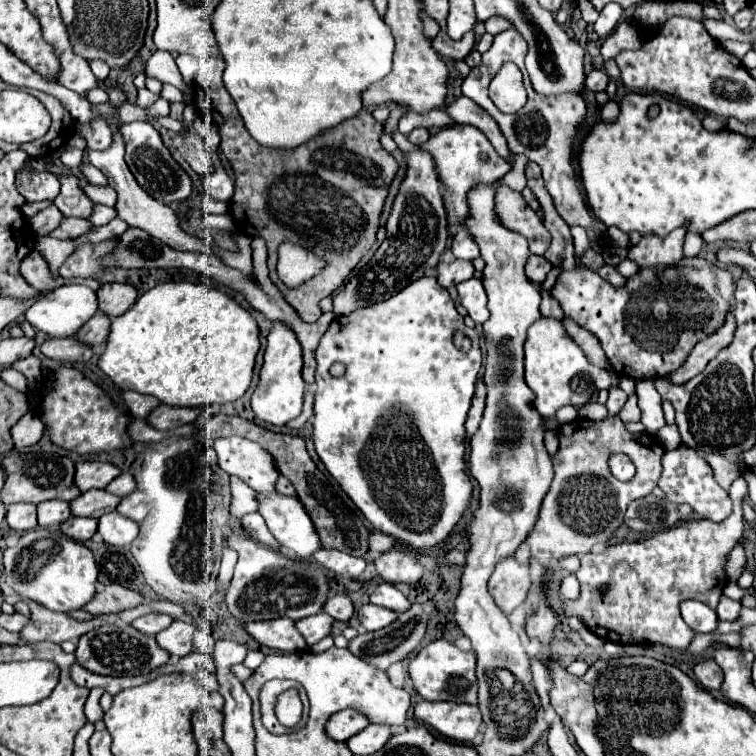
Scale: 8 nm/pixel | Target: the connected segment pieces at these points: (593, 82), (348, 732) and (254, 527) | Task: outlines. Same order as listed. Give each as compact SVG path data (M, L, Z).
M592 70L590 74L586 74L586 88L588 90L592 90L592 92L606 90L606 84L608 84L608 76L602 70Z
M342 710L336 712L328 718L326 722L326 734L338 742L348 740L350 736L358 734L360 730L364 730L368 726L368 720L356 712L356 710Z
M252 512L252 514L246 514L246 516L242 516L240 518L240 522L260 540L260 542L264 542L264 544L268 544L268 546L274 546L276 550L280 548L280 544L274 540L274 536L268 532L268 528L266 528L266 522L262 520L262 516L258 514L258 512Z

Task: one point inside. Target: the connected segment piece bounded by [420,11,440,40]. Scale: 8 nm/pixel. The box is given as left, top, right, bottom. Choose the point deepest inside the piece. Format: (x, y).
(431, 28)

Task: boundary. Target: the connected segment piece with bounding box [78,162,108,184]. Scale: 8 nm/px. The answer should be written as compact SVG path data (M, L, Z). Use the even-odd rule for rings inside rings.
M82 162L78 168L80 168L82 176L86 178L86 182L90 182L90 184L108 184L108 182L106 182L106 176L104 176L98 168L94 168L92 164Z

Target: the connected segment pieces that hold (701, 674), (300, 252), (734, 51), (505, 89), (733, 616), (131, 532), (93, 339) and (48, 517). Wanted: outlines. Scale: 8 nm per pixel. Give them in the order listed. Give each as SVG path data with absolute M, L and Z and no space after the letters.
M702 660L694 666L696 680L702 684L706 690L718 690L722 686L722 668L714 660Z
M282 242L278 250L278 278L290 288L314 278L324 266L324 258L316 256L298 242Z
M726 41L721 42L722 46L726 48L730 54L736 56L738 59L742 59L744 55L748 52L748 50L752 49L752 43L747 42L734 42L734 41Z
M504 64L490 82L488 90L490 100L502 112L516 112L527 101L527 93L522 84L522 72L514 64Z
M722 596L722 598L720 598L720 604L718 604L718 608L716 608L718 620L736 622L738 616L740 616L740 610L742 610L742 602L736 602L736 600L730 600L730 598Z
M110 512L100 518L98 534L110 546L128 546L138 536L138 524L118 512Z
M96 312L94 318L90 318L80 330L76 336L76 340L80 340L82 344L90 346L90 348L96 348L96 346L102 346L106 342L106 336L110 332L110 318L102 312Z
M48 500L38 504L38 526L42 528L58 528L70 516L70 504L64 500Z

